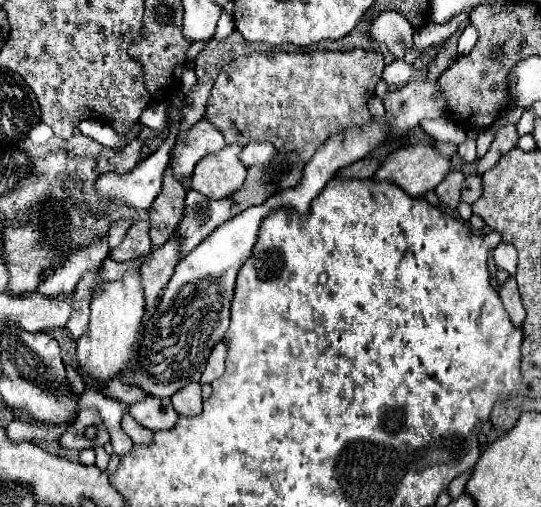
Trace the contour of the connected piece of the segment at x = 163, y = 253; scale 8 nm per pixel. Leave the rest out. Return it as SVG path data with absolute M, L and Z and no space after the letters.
M177 235L171 237L165 245L157 247L147 259L145 265L141 265L141 285L145 295L145 311L153 311L157 307L157 299L167 287L175 265L179 263L179 241Z

